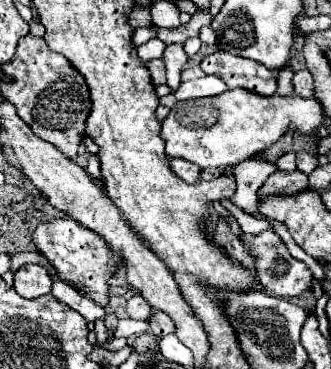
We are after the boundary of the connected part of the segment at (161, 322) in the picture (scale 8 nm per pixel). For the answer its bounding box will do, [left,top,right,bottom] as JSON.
[148,310,174,338]

